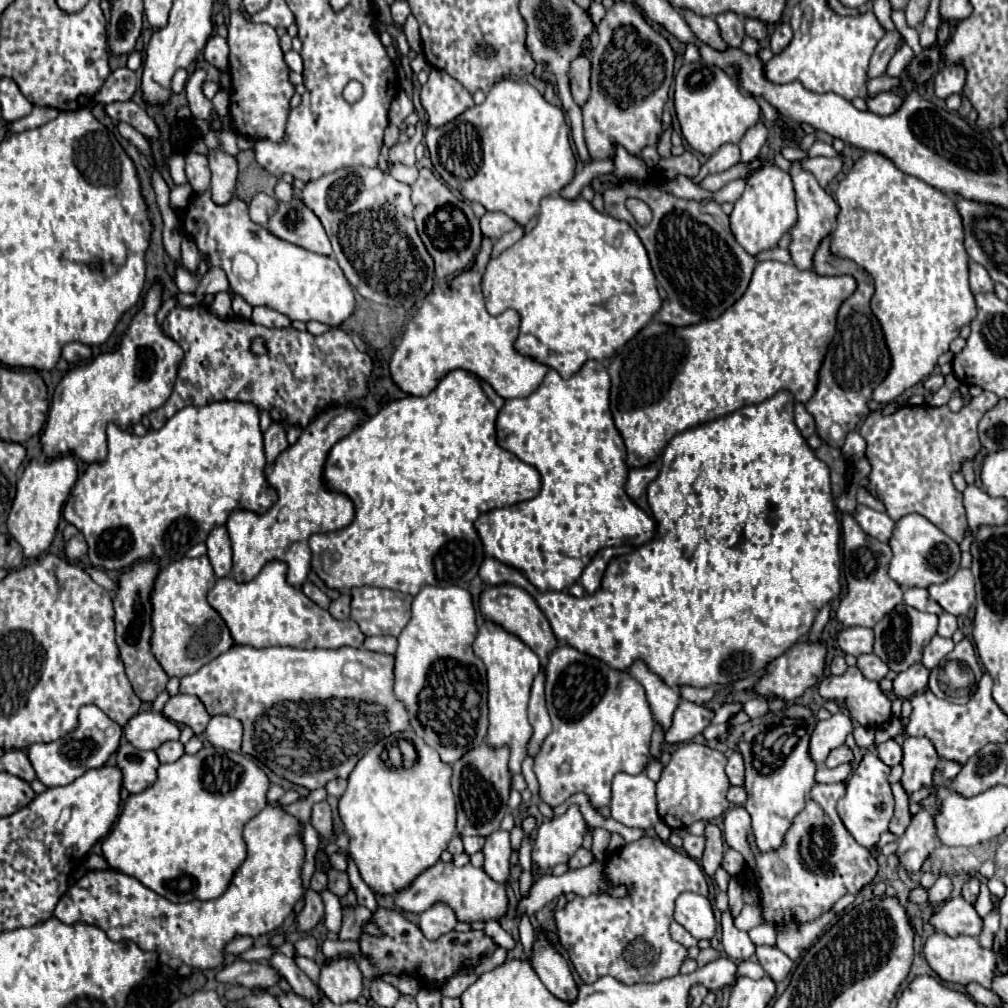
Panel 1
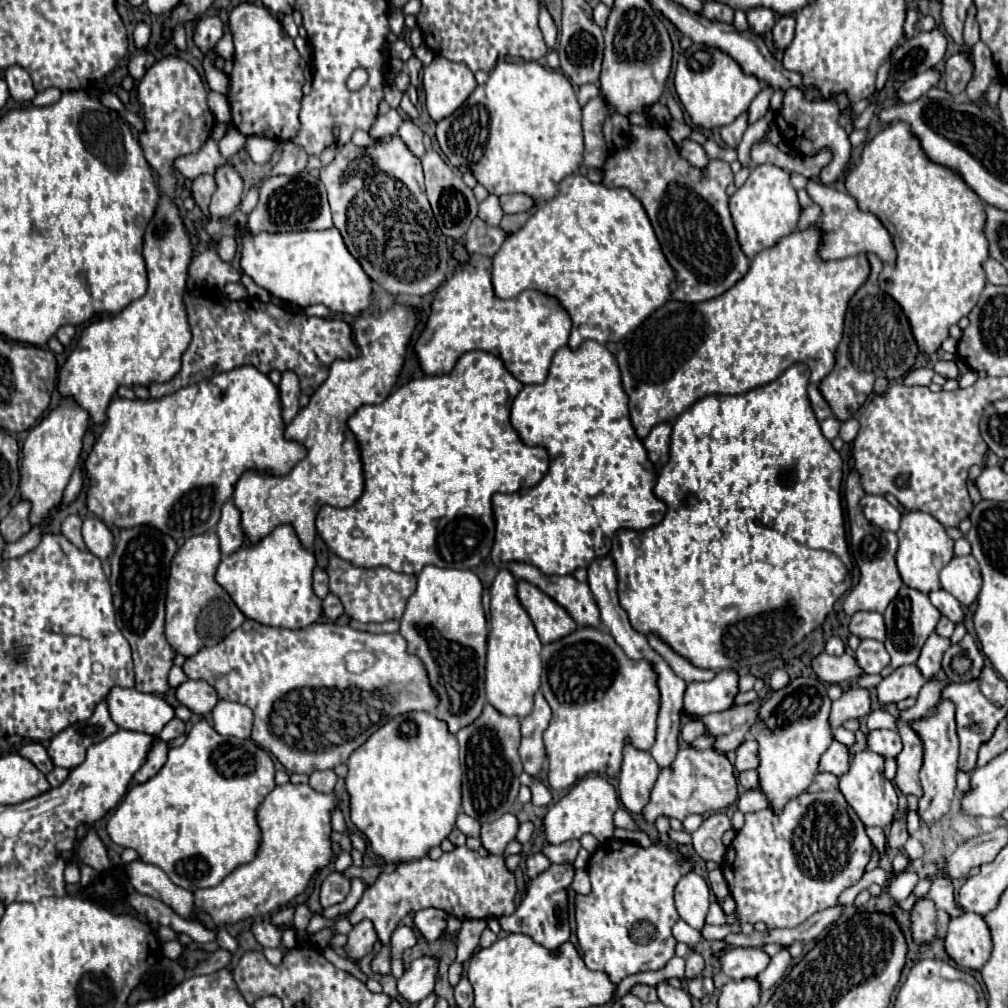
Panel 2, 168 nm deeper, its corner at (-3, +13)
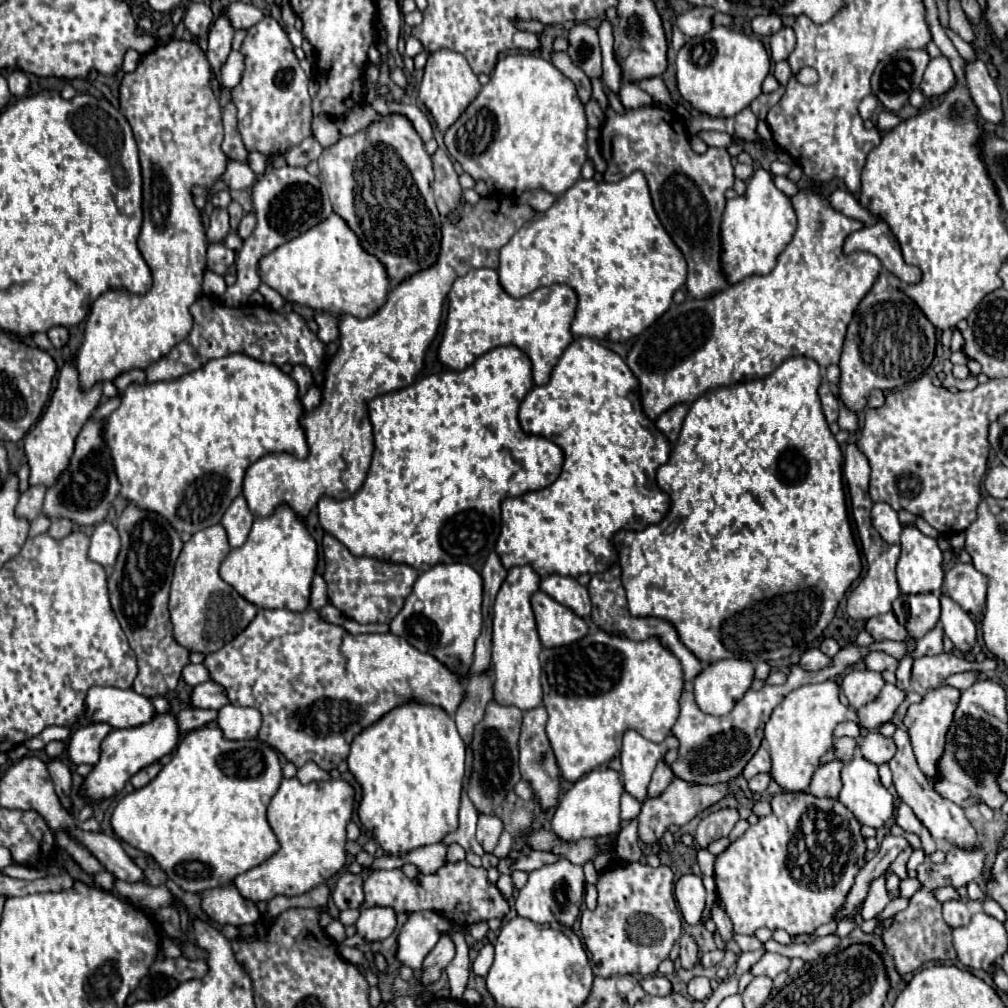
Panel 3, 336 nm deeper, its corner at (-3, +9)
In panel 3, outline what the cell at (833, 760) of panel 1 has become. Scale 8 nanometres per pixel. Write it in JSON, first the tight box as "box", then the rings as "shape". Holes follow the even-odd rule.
{"box":[809,759,843,797],"shape":[[[833,759],[825,765],[821,765],[811,781],[809,793],[817,795],[817,797],[837,797],[839,795],[839,787],[841,787],[841,769],[843,769],[843,761]]]}

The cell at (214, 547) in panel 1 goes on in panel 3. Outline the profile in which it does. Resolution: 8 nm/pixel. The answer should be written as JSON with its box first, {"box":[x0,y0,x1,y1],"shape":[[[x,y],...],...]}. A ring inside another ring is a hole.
{"box":[221,495,253,549],"shape":[[[239,495],[231,505],[229,509],[225,511],[223,519],[221,519],[221,525],[225,527],[227,531],[227,537],[229,537],[229,545],[233,549],[241,547],[245,541],[247,541],[247,535],[251,531],[251,525],[253,525],[253,513],[249,511],[247,503],[245,503],[245,497]]]}

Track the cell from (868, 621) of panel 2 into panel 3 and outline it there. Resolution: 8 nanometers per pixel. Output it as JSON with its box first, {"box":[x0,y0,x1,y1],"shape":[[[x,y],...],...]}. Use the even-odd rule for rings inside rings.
{"box":[865,613,907,641],"shape":[[[893,613],[877,615],[877,617],[867,619],[865,631],[875,641],[905,641],[907,639],[907,631],[903,631],[903,627],[899,627]]]}

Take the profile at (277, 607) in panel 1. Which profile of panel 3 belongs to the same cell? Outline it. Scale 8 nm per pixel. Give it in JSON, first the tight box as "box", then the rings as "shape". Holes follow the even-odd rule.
{"box":[219,507,317,613],"shape":[[[279,507],[269,517],[257,517],[243,547],[231,549],[219,575],[257,609],[289,609],[301,613],[309,607],[311,579],[317,567],[317,545],[305,523],[289,507]]]}

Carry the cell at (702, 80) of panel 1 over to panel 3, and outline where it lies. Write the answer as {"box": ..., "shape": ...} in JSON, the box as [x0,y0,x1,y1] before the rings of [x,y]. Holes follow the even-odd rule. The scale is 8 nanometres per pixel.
{"box":[677,27,771,117],"shape":[[[715,27],[707,35],[687,37],[677,53],[677,89],[681,97],[699,113],[709,117],[733,117],[751,105],[761,93],[761,83],[771,61],[759,39],[749,39],[741,31]]]}

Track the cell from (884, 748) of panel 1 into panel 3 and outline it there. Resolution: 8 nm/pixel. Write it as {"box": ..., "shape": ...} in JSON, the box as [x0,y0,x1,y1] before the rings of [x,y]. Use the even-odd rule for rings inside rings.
{"box":[861,731,897,765],"shape":[[[869,731],[861,741],[861,753],[875,765],[889,763],[895,755],[897,747],[891,737],[883,737],[879,731]]]}

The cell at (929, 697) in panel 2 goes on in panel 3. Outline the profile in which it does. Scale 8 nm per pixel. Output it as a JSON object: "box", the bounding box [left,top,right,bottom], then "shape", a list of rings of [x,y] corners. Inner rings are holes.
{"box":[943,673,979,691],"shape":[[[957,673],[957,675],[951,675],[943,681],[943,685],[949,685],[949,687],[955,687],[959,691],[965,691],[967,687],[971,687],[975,683],[979,673]]]}

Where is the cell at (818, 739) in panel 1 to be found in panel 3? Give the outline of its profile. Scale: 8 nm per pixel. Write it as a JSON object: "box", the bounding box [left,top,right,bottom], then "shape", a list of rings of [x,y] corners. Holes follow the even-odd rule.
{"box":[841,669,885,711],"shape":[[[853,669],[849,675],[845,675],[841,689],[849,699],[849,705],[855,711],[859,711],[863,705],[871,703],[879,695],[883,685],[885,681],[881,673],[867,671],[867,669]]]}

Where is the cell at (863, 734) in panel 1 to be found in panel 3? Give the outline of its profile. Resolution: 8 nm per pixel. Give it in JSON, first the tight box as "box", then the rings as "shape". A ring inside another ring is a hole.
{"box":[835,721,861,739],"shape":[[[847,721],[847,723],[839,723],[839,727],[835,729],[835,737],[853,737],[857,739],[861,733],[859,733],[859,725],[855,721]]]}

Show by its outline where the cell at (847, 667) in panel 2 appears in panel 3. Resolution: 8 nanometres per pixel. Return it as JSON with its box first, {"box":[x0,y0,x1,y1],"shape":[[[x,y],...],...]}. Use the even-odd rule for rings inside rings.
{"box":[799,649,831,671],"shape":[[[809,649],[809,651],[803,653],[799,665],[803,669],[807,669],[807,671],[821,671],[821,669],[825,669],[825,667],[831,665],[831,657],[827,657],[819,649]]]}

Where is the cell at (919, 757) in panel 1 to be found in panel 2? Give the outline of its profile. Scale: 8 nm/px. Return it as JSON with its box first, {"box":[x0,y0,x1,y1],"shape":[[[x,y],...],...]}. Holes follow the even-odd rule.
{"box":[895,723,923,797],"shape":[[[899,723],[899,735],[903,739],[903,751],[897,755],[895,783],[905,795],[921,797],[923,789],[919,783],[919,769],[923,763],[923,745],[917,733],[905,723]]]}

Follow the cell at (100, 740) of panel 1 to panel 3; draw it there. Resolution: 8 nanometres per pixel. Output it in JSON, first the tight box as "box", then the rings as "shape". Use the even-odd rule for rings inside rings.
{"box":[67,723,111,765],"shape":[[[89,723],[73,731],[67,743],[69,761],[75,765],[95,765],[99,761],[99,745],[109,731],[111,729],[107,723]]]}

